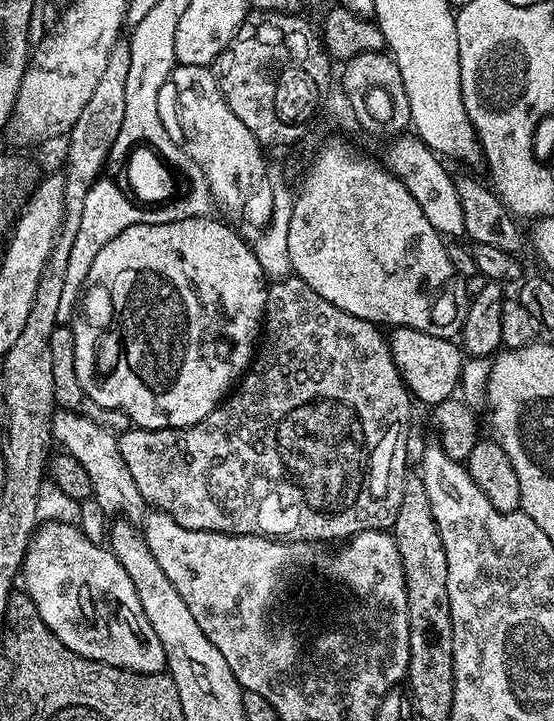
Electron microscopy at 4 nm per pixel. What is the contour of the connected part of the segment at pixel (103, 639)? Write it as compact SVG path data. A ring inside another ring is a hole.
M44 522L36 528L24 554L22 588L34 602L42 622L46 622L49 630L74 650L74 654L131 672L154 674L165 671L166 654L162 642L158 642L158 634L154 634L150 622L146 622L146 614L142 614L142 602L138 602L130 574L126 574L122 562L114 558L111 550L104 544L90 542L76 524Z

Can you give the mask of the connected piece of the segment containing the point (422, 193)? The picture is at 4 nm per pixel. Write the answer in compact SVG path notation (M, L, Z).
M401 134L389 144L392 145L389 146L388 153L382 156L383 163L389 172L394 173L404 183L406 190L414 194L414 202L422 206L422 214L430 218L430 226L434 226L436 232L449 237L463 237L466 218L462 218L462 202L458 202L456 180L444 169L445 161L412 134Z

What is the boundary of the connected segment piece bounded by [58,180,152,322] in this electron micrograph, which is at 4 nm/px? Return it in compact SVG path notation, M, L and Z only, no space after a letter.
M97 180L96 185L86 194L86 206L82 206L82 222L78 225L78 235L74 237L74 246L70 246L70 258L66 258L66 279L62 282L62 298L58 301L58 321L68 322L73 319L98 250L102 250L102 246L106 246L110 238L132 224L152 224L152 216L136 212L136 208L124 201L124 196L120 196L115 186Z

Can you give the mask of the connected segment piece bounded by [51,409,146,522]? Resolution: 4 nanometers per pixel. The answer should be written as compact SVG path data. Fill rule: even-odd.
M59 409L53 413L51 430L53 441L58 442L67 455L80 462L89 474L92 496L104 512L133 522L143 521L146 515L146 501L122 460L119 439L115 433L68 409Z

